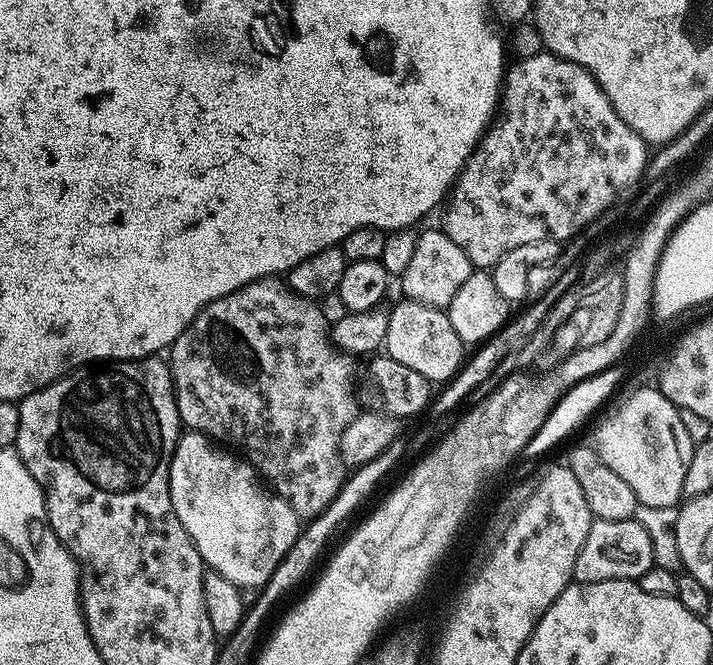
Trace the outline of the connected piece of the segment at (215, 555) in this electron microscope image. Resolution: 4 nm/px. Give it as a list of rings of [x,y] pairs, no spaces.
[[[188,430],[181,435],[172,455],[168,479],[174,510],[182,526],[190,534],[205,565],[211,571],[222,574],[222,578],[234,582],[242,590],[256,590],[267,584],[302,531],[301,521],[294,509],[283,498],[265,487],[256,469],[247,460],[225,450],[201,432]]]

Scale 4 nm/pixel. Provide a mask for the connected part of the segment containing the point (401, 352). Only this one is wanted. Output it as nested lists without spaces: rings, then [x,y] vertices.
[[[401,299],[396,309],[388,315],[386,338],[382,341],[387,355],[392,356],[402,366],[418,370],[427,380],[448,382],[460,371],[466,360],[466,345],[460,335],[450,326],[447,311],[438,308],[427,308],[416,300]]]

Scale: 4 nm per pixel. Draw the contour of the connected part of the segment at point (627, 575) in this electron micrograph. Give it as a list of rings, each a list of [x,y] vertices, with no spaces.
[[[634,518],[631,520],[597,520],[593,519],[590,534],[586,534],[586,542],[582,542],[582,550],[578,550],[578,558],[574,562],[572,579],[577,584],[590,582],[606,582],[607,580],[639,581],[654,567],[650,534]]]

